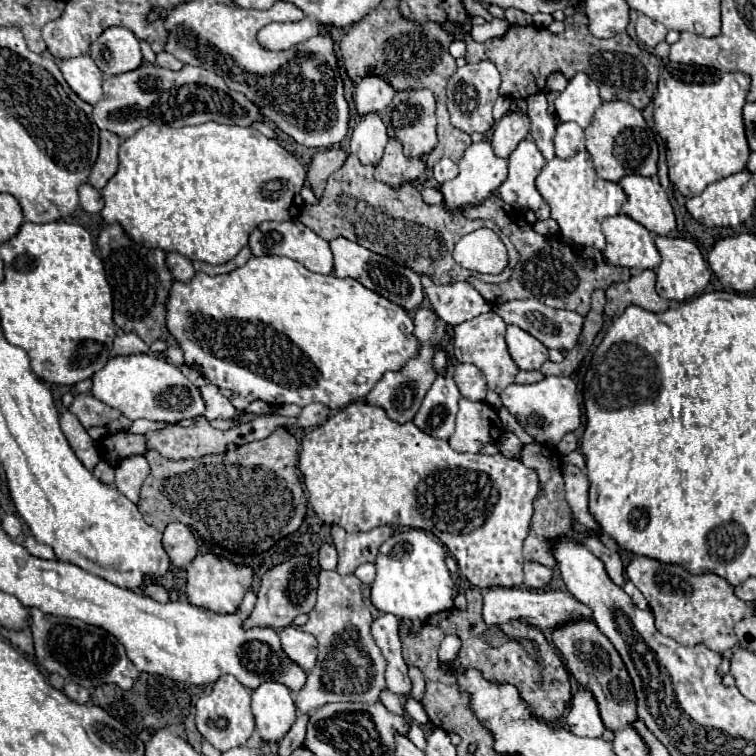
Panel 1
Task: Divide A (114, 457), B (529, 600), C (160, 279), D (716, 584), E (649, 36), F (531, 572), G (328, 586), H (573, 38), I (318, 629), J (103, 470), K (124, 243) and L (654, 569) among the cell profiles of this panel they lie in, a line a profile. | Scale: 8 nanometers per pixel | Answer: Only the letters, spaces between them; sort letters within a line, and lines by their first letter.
A
B
C K
D L
E
F
G I
H
J

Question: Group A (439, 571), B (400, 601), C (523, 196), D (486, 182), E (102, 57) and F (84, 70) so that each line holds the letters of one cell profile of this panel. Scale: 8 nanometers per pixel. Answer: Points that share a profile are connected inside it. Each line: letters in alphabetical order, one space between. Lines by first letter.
A B
C
D
E
F

